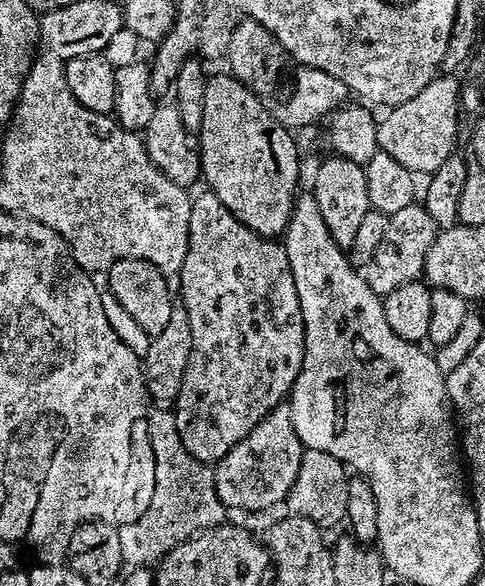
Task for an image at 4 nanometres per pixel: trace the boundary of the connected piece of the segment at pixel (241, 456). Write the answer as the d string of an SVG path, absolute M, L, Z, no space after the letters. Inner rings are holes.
M271 414L244 441L240 441L220 463L220 494L231 508L266 511L282 503L300 483L302 439L290 419ZM222 467L222 471L221 471Z

